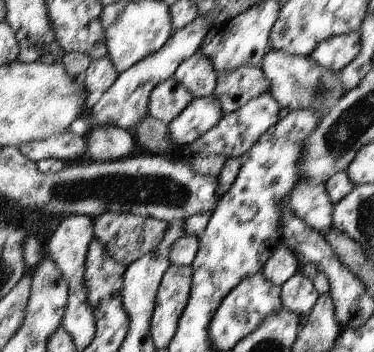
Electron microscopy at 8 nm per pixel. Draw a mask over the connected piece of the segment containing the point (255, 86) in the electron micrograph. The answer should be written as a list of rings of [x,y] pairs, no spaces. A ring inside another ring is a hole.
[[[261,65],[242,66],[232,72],[217,72],[217,77],[212,96],[224,114],[234,112],[252,98],[270,91],[270,80]]]

